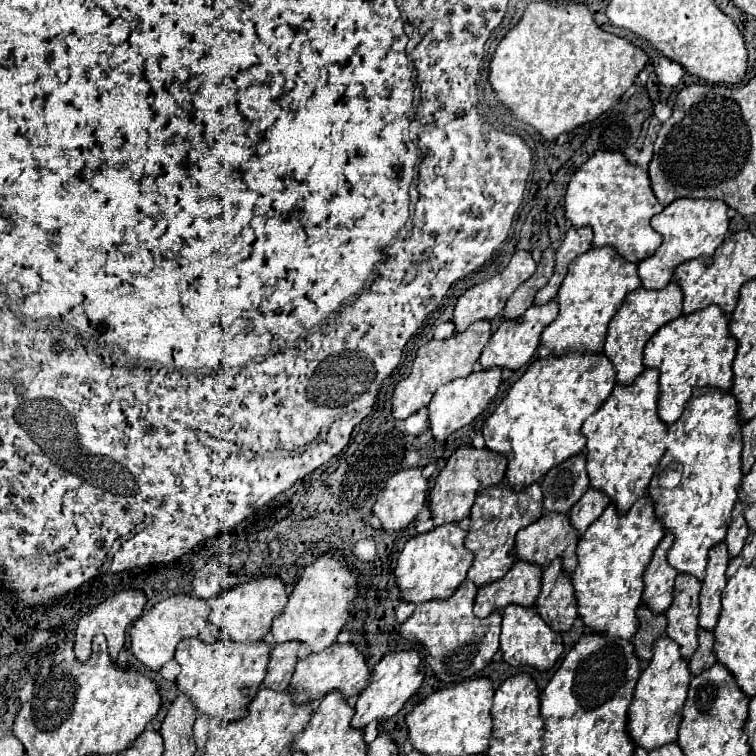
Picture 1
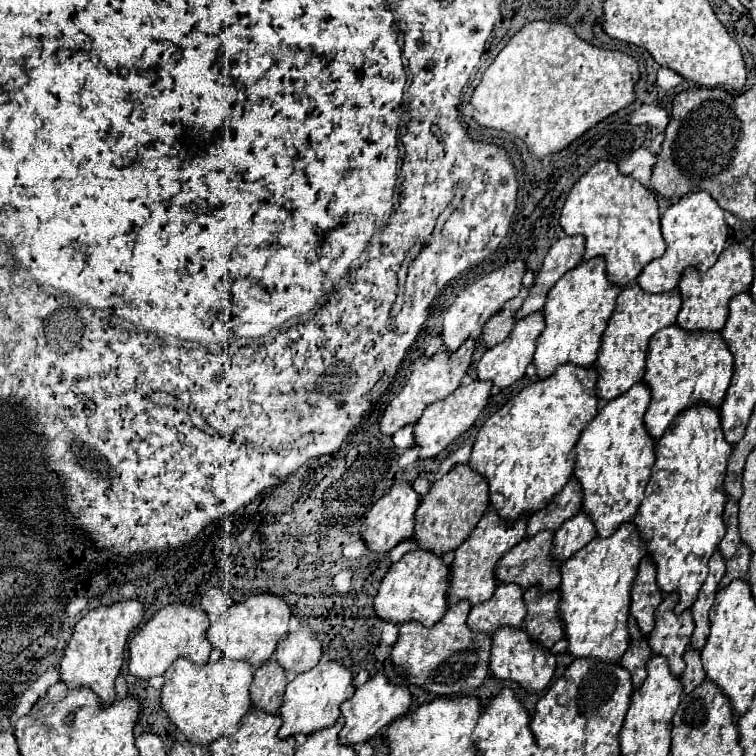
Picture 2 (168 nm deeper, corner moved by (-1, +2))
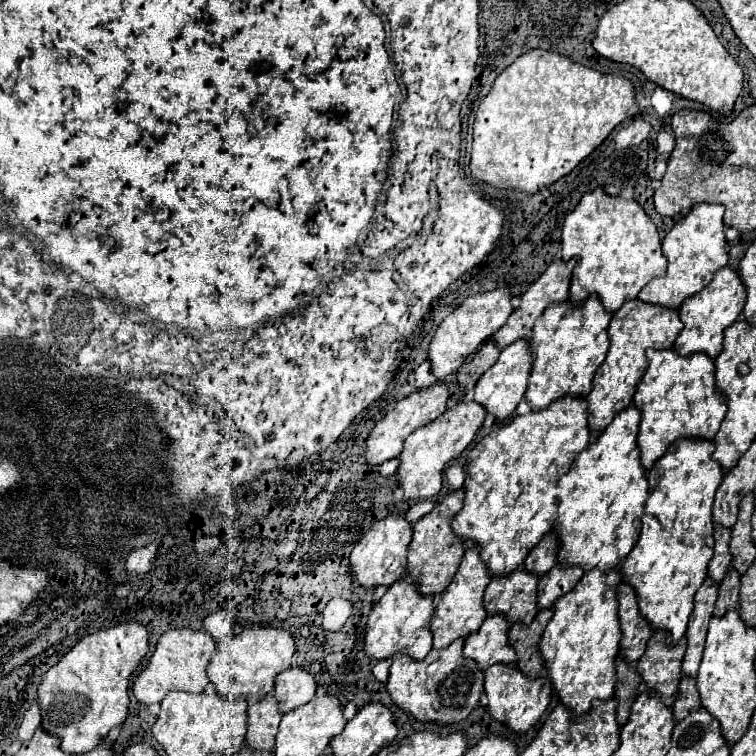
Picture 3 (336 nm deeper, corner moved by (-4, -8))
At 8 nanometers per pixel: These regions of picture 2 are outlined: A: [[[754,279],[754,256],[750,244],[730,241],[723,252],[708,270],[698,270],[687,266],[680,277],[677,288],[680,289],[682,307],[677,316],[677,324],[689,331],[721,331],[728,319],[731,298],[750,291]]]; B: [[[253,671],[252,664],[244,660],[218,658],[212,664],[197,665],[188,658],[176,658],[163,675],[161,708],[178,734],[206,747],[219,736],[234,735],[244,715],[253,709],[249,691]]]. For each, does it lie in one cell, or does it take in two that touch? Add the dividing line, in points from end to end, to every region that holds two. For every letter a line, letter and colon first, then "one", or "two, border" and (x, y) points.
A: one
B: one

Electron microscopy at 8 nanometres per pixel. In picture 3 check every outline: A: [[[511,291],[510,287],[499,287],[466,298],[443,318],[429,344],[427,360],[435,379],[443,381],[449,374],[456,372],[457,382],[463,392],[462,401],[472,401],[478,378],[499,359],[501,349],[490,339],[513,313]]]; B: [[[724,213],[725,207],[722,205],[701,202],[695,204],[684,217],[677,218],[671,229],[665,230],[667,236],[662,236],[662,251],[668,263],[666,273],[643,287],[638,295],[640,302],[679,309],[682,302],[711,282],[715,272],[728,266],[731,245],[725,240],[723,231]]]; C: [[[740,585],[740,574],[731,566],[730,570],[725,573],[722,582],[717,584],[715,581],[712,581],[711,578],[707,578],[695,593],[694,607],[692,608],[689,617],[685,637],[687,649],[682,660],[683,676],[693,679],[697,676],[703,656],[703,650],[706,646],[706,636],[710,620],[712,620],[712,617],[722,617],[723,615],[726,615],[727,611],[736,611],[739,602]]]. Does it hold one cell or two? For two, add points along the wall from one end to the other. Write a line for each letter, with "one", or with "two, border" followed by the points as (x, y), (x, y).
A: two, border (489, 339), (483, 341), (462, 362), (457, 371)
B: one
C: two, border (718, 584), (717, 599), (714, 603), (712, 616)

